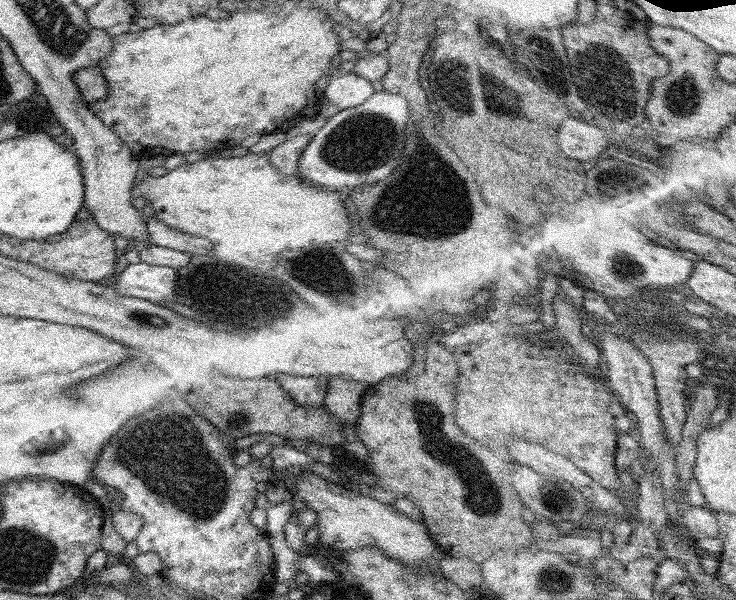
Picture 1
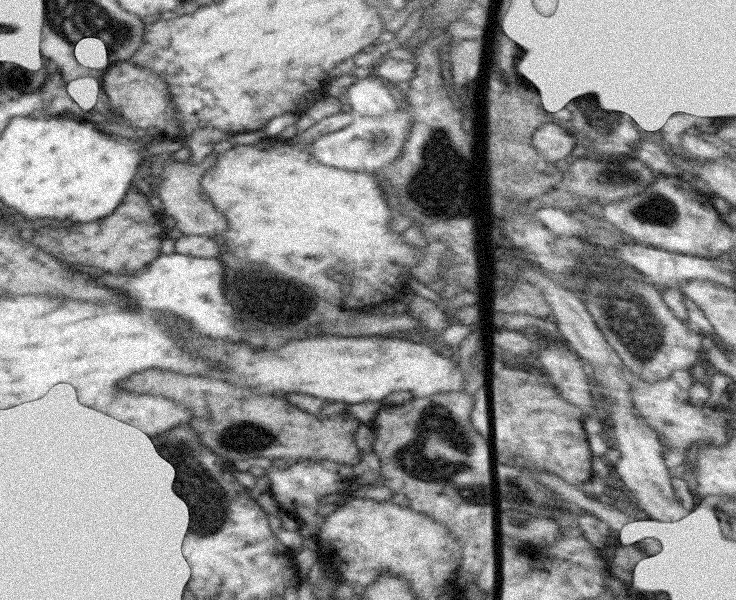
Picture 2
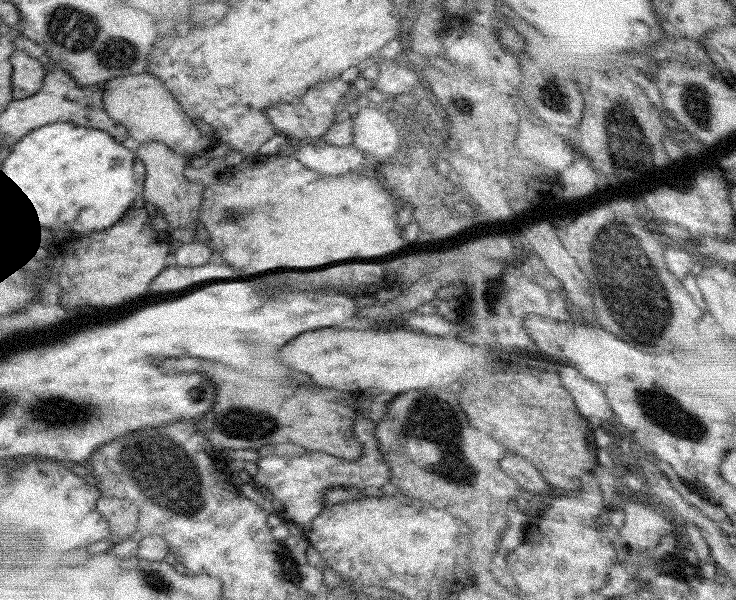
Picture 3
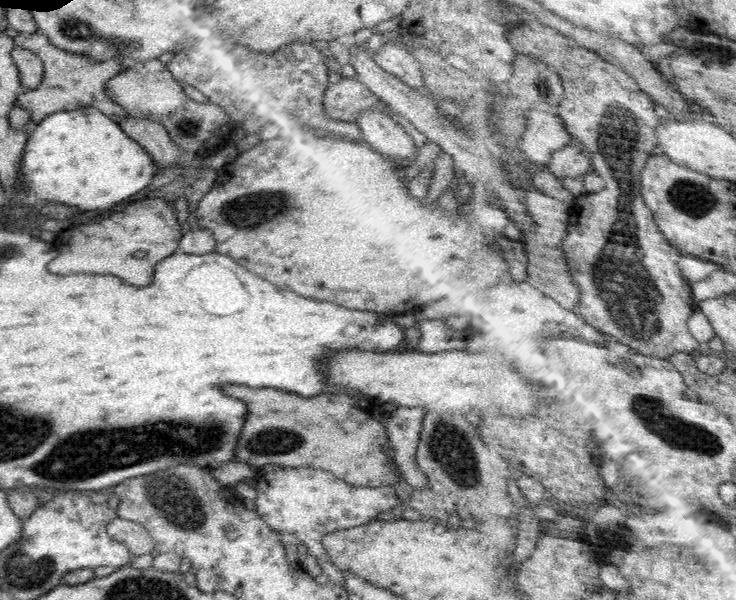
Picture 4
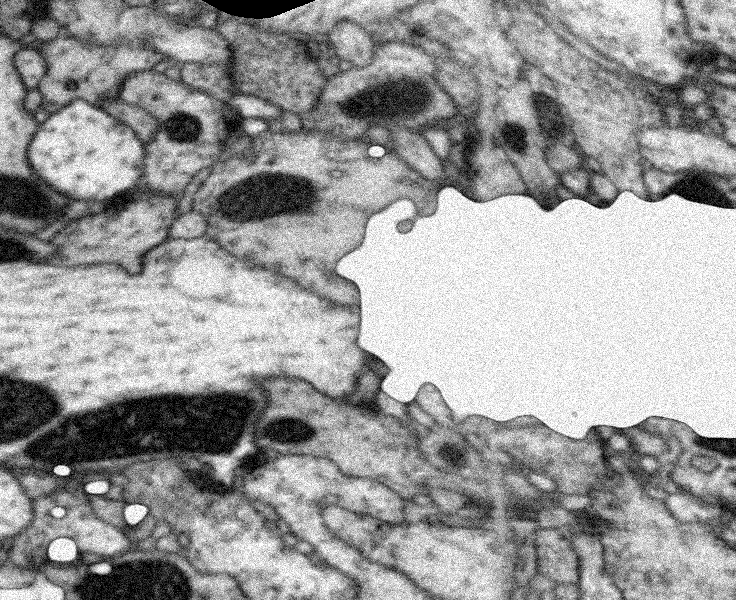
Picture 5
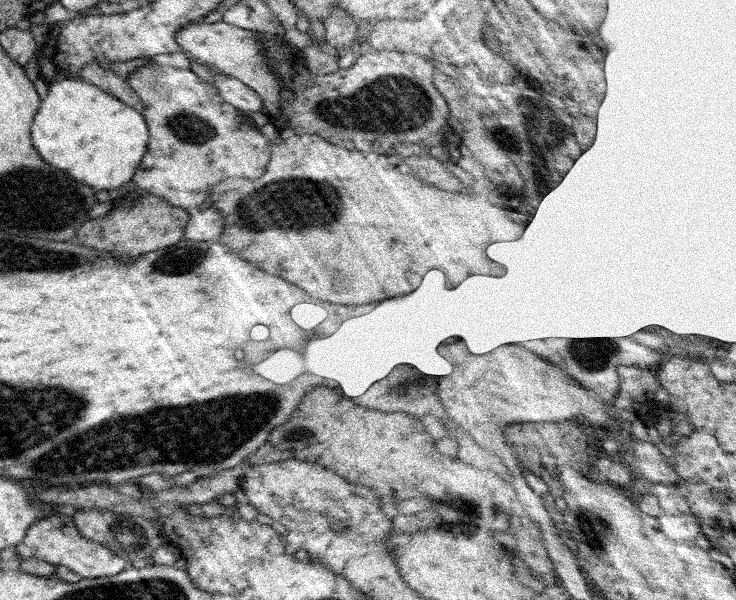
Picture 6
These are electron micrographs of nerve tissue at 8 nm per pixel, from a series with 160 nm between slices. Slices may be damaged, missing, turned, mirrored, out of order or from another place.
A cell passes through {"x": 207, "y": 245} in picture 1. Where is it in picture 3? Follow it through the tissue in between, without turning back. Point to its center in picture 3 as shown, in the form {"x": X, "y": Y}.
{"x": 178, "y": 200}

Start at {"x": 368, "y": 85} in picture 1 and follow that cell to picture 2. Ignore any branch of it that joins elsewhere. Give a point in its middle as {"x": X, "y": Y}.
{"x": 369, "y": 97}

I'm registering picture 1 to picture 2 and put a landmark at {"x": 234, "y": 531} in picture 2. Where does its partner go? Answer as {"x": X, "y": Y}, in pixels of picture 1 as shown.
{"x": 226, "y": 519}

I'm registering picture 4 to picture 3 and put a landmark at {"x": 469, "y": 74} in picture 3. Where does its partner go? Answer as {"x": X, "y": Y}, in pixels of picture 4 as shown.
{"x": 460, "y": 58}

